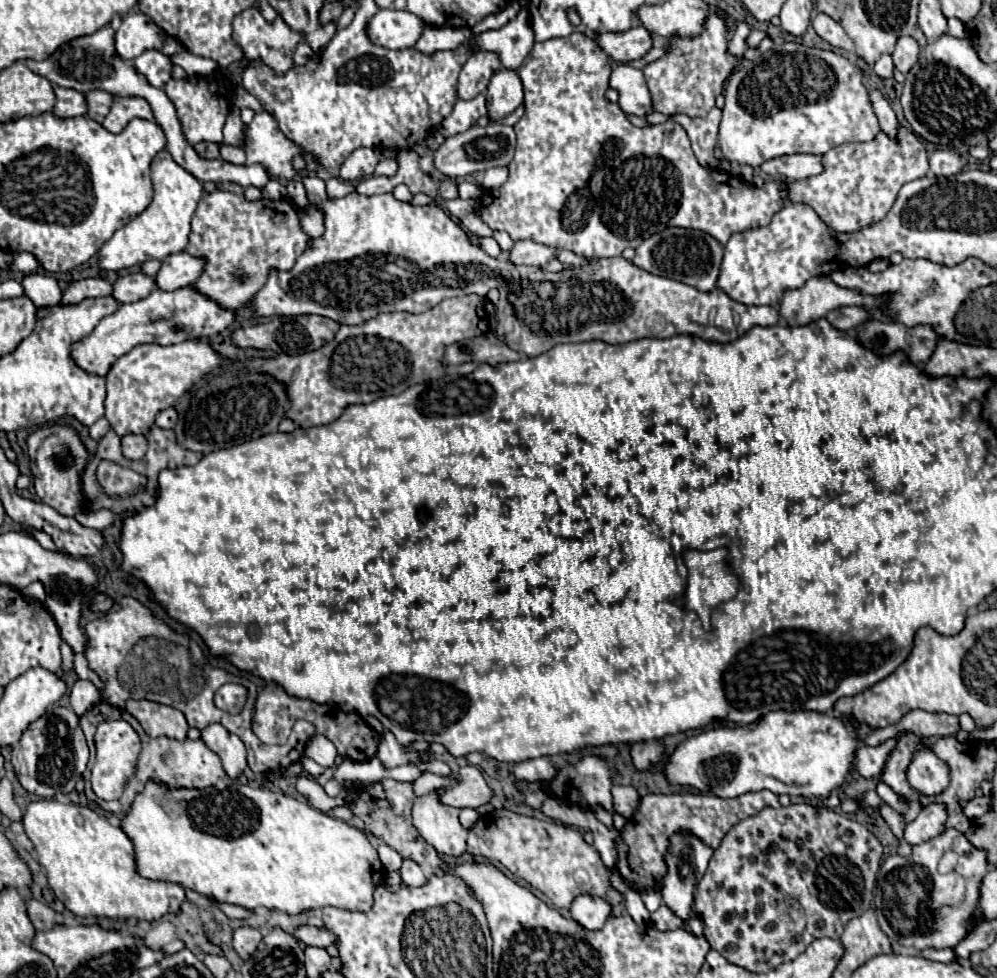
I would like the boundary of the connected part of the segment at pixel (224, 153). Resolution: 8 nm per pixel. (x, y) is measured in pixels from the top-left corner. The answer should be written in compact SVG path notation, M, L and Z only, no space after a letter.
M221 145L221 159L233 165L243 165L245 163L245 151L241 147L231 147L231 145Z

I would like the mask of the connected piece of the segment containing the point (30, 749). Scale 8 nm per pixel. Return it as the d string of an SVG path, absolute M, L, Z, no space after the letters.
M51 705L43 717L29 725L19 741L19 751L21 755L13 755L15 773L19 777L19 783L37 797L71 793L75 789L77 777L81 777L89 759L89 749L85 743L85 735L79 727L79 717L73 709L61 705Z

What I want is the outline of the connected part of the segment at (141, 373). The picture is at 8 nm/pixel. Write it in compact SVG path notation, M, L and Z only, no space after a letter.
M189 339L177 345L137 345L133 351L117 359L117 363L107 373L107 399L105 399L105 419L111 429L123 437L127 433L147 435L155 425L155 415L167 407L173 407L175 401L199 383L207 373L231 363L221 357L209 343Z

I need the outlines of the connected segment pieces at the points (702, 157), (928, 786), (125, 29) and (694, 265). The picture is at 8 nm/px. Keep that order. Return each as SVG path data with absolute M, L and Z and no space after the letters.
M713 107L705 117L687 117L687 115L673 115L671 121L679 123L693 145L693 151L697 155L697 161L703 167L717 167L717 159L713 157L713 149L717 145L717 131L721 121L721 109Z
M923 749L913 757L907 769L907 777L911 787L919 793L939 795L949 783L949 769L937 755Z
M133 11L123 17L121 27L115 33L117 55L125 61L135 59L145 49L161 49L165 31L161 31L147 15Z
M671 227L671 229L665 229L661 233L655 233L649 239L645 239L637 247L633 263L653 275L681 281L699 291L711 291L717 287L715 283L717 283L721 259L723 259L723 247L711 235L707 235L703 231Z

